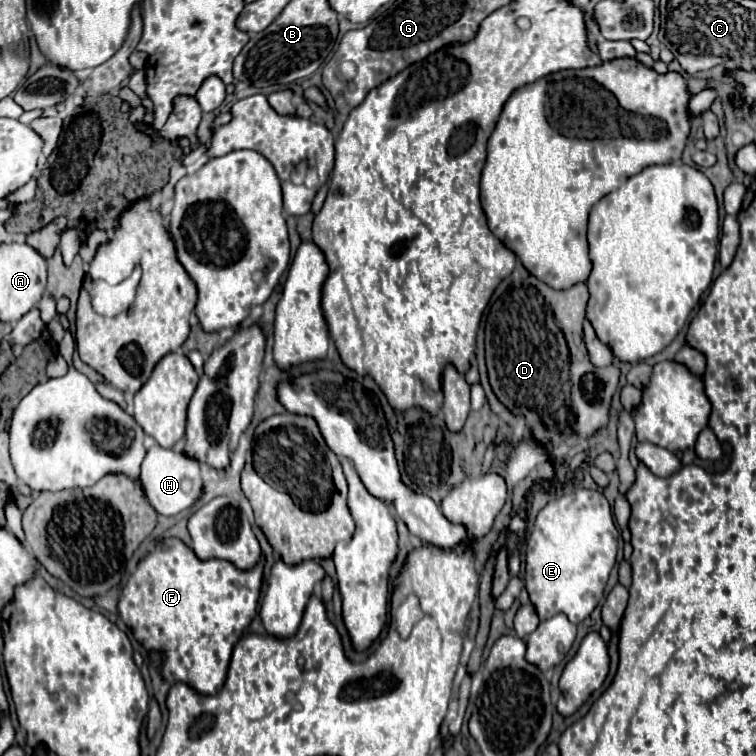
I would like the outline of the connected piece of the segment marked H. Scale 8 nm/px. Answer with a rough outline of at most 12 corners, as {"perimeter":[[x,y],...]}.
{"perimeter":[[153,446],[141,464],[149,504],[175,516],[199,498],[199,462]]}

